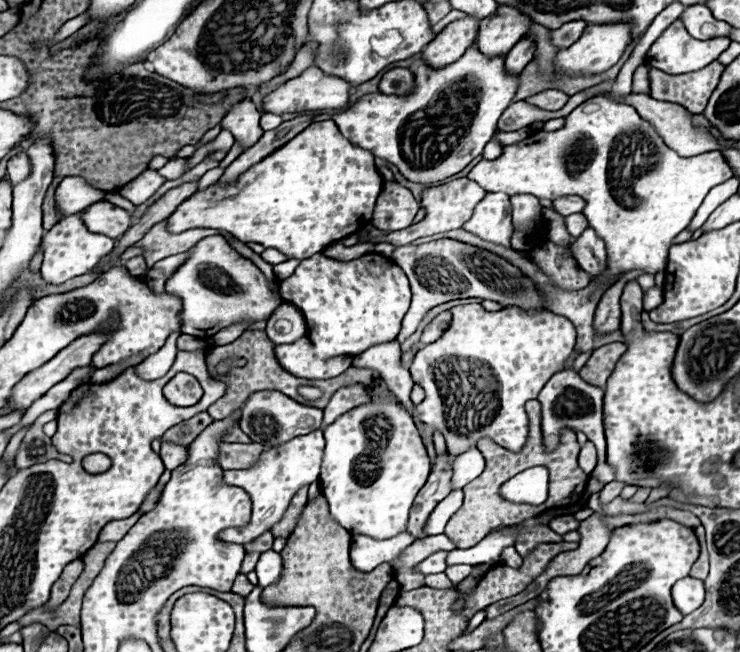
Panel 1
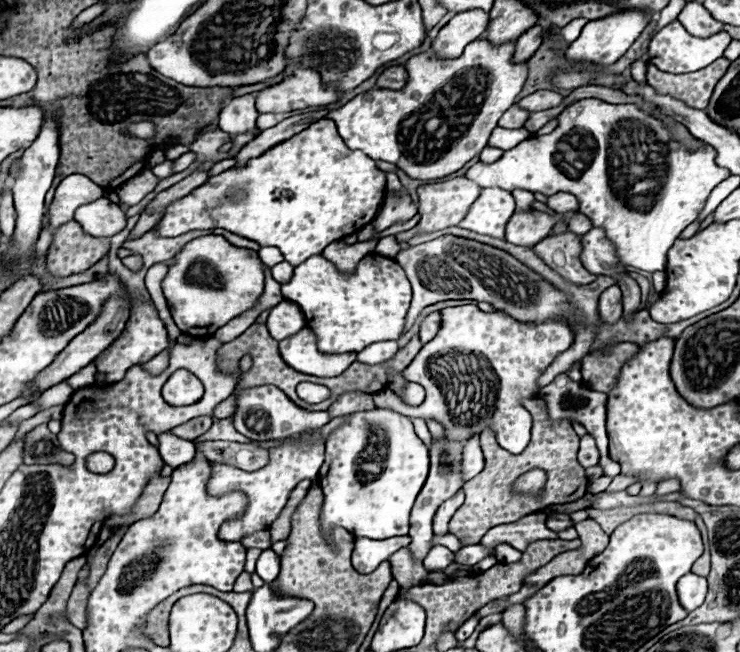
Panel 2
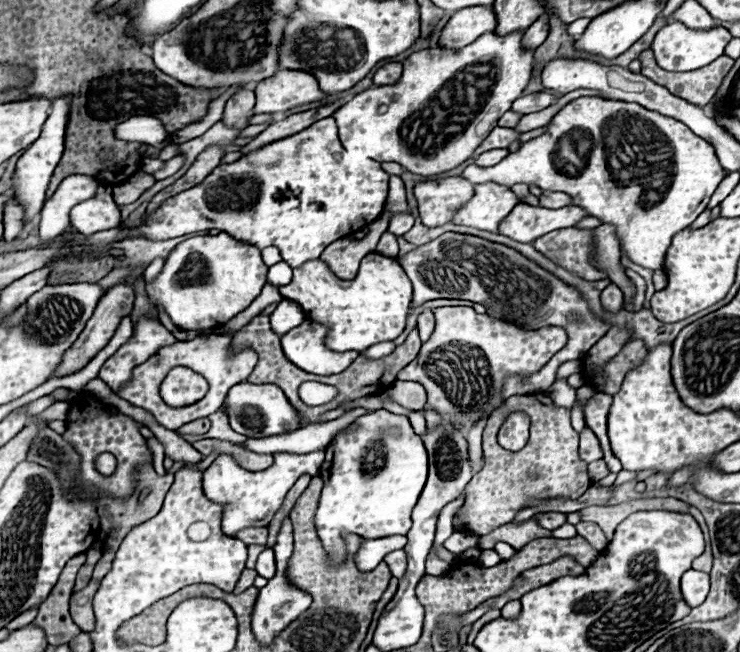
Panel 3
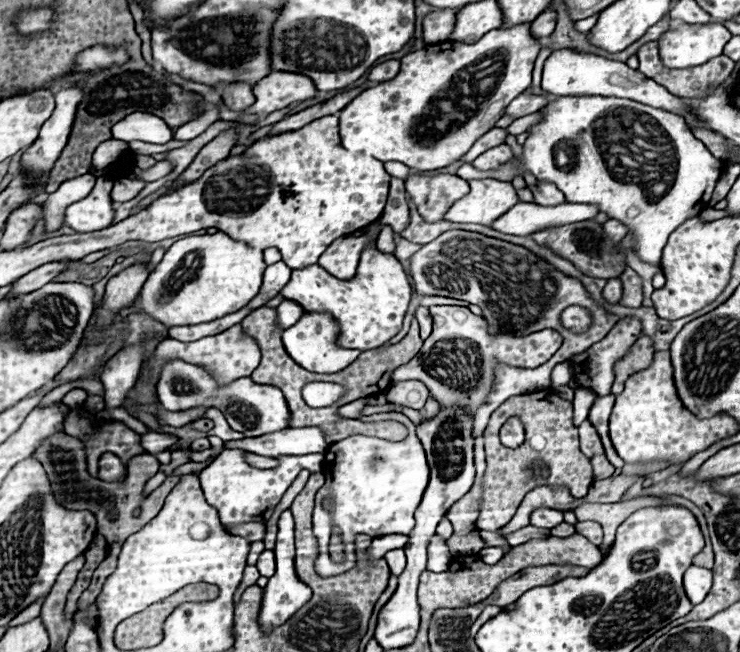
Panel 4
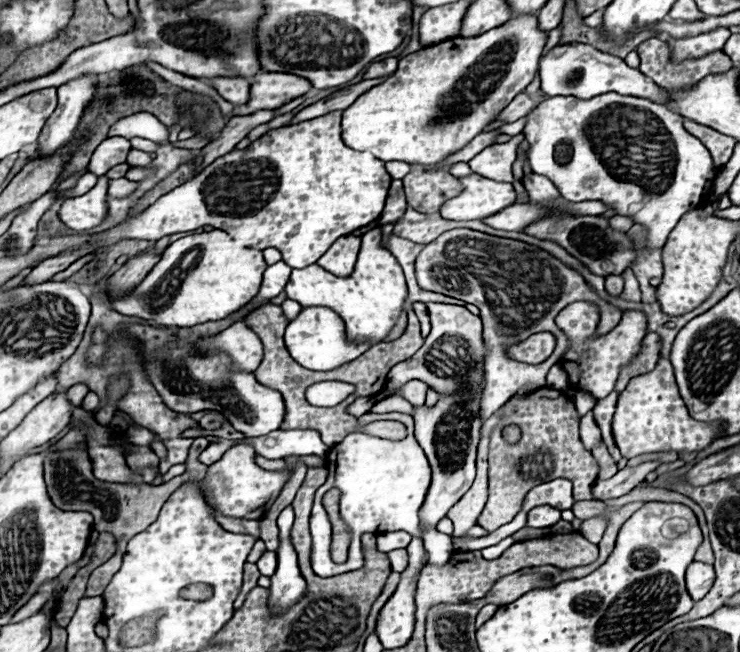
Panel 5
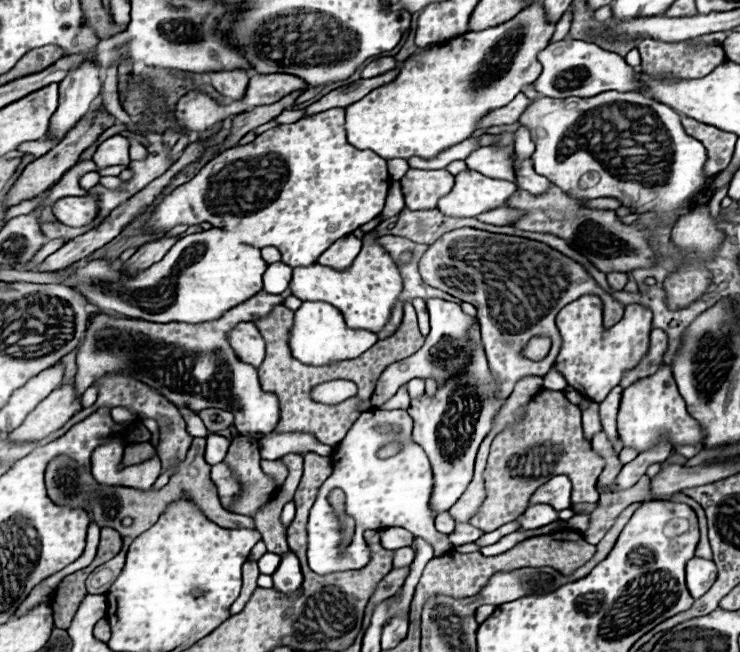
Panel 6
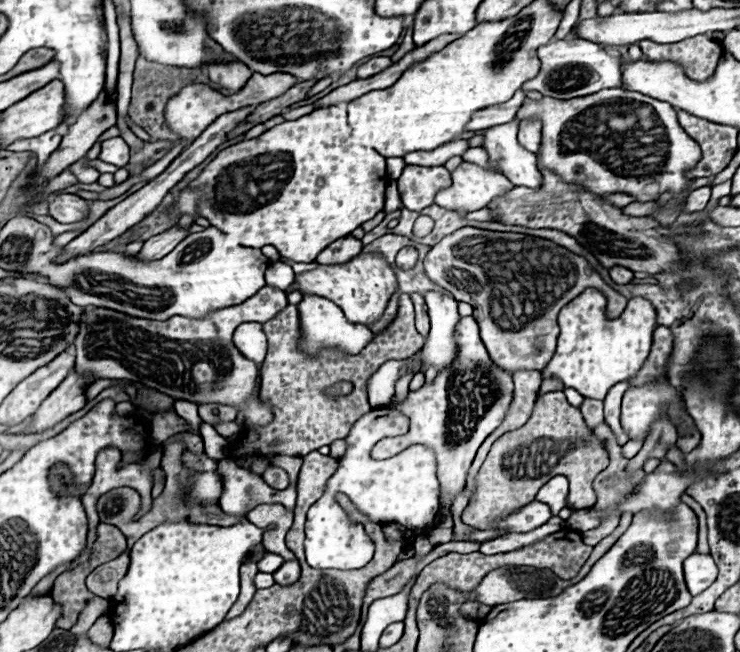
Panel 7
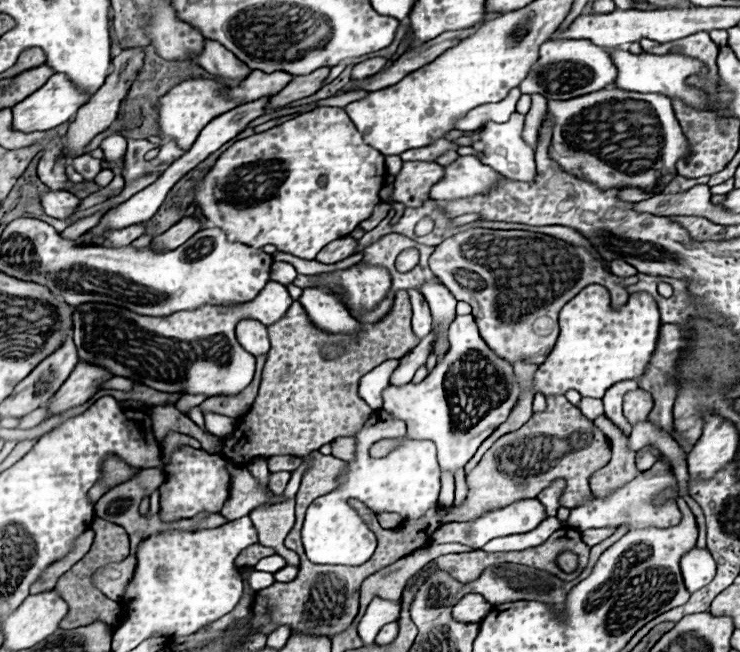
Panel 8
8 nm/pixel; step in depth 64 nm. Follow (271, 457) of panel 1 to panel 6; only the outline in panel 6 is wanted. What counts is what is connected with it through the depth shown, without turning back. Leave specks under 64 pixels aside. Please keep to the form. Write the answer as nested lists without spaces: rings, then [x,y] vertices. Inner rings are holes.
[[[238,436],[242,440],[232,440],[224,462],[232,468],[236,478],[242,482],[242,494],[230,506],[230,512],[254,516],[256,510],[276,494],[276,484],[260,468],[258,444],[250,438]]]

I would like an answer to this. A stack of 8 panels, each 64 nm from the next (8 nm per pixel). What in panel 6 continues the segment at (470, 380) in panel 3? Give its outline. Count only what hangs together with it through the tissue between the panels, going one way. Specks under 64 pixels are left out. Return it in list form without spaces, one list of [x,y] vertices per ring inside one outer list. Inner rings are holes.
[[[428,298],[426,306],[430,312],[430,334],[426,336],[424,346],[416,354],[412,354],[410,358],[400,360],[400,364],[398,362],[390,364],[380,374],[380,378],[376,380],[376,388],[372,392],[372,398],[370,398],[372,406],[382,406],[386,400],[390,400],[396,394],[400,384],[406,384],[412,378],[426,380],[432,376],[436,382],[444,382],[450,376],[456,376],[456,372],[460,372],[460,368],[466,364],[468,354],[470,354],[468,350],[472,348],[470,340],[466,338],[466,328],[470,328],[470,324],[474,320],[468,320],[468,316],[462,312],[462,308],[456,302],[448,302],[442,298]],[[532,338],[530,344],[524,350],[524,356],[528,356],[530,360],[540,360],[548,354],[550,348],[550,340],[548,338]]]

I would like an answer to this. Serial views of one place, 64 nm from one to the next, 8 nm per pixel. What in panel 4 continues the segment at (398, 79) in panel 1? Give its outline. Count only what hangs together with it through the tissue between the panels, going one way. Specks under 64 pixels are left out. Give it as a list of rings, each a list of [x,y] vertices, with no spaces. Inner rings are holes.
[[[386,60],[386,62],[382,62],[382,64],[370,68],[368,80],[386,82],[386,80],[392,80],[398,72],[400,72],[400,62],[398,62],[398,60]]]

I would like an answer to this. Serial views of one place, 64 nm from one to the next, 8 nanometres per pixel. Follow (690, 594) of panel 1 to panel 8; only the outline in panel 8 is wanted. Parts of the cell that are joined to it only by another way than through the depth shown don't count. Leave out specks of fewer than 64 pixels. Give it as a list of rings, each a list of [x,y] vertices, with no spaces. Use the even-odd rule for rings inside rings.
[[[692,548],[680,558],[680,568],[688,592],[696,592],[708,584],[716,574],[716,562],[708,550]]]

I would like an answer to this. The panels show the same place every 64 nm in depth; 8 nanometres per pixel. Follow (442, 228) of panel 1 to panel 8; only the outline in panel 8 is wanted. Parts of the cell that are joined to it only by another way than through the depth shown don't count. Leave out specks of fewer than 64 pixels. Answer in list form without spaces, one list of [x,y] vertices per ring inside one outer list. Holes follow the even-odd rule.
[[[402,162],[402,170],[394,180],[392,200],[404,206],[422,206],[428,198],[432,184],[444,176],[444,170],[436,162]]]

